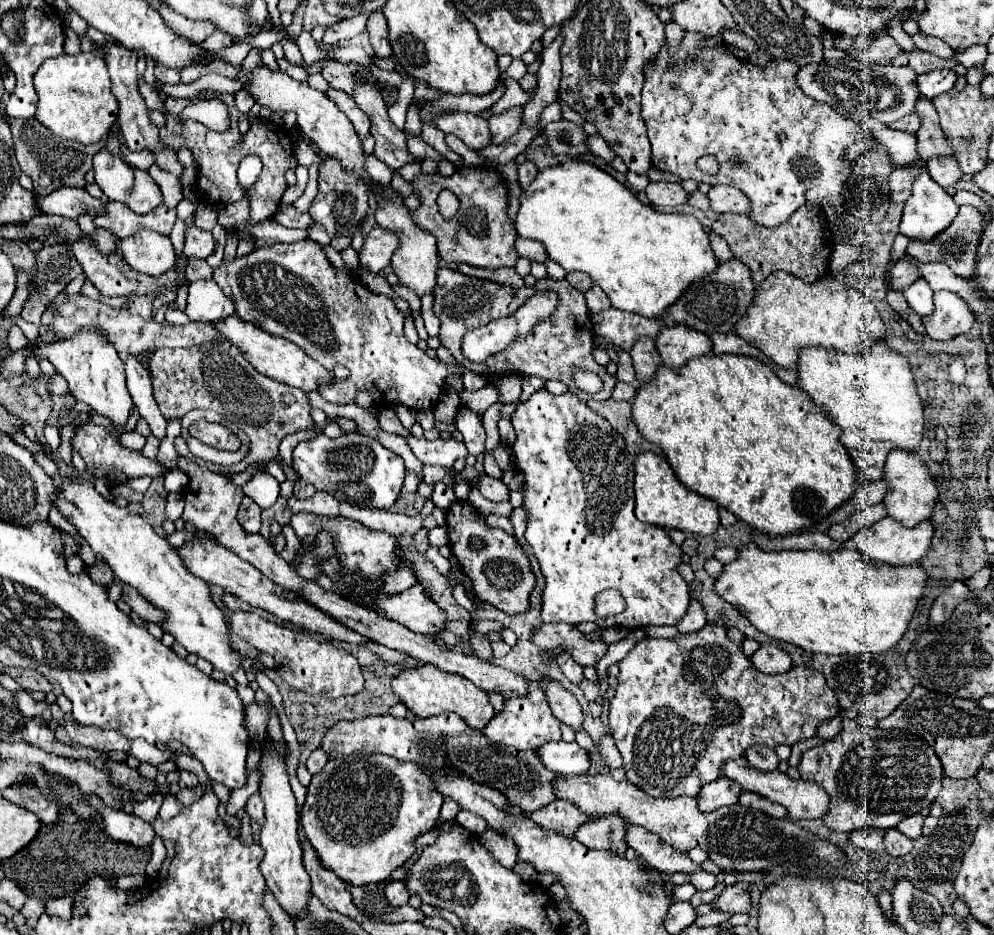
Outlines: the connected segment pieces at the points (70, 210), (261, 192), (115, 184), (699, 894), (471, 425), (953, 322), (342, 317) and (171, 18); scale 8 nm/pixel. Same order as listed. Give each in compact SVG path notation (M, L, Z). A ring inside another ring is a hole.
M61 187L57 193L45 197L35 195L35 203L41 213L55 213L71 219L77 219L81 213L89 213L91 217L103 213L103 203L99 199L91 197L85 189L75 187Z
M215 93L215 95L203 97L203 99L221 99L227 105L229 115L231 115L229 129L219 133L219 131L203 127L203 123L191 121L191 119L179 121L177 115L185 109L185 105L191 103L191 99L169 99L167 101L167 107L169 107L167 121L163 127L159 127L161 143L167 145L169 149L175 149L175 151L179 151L181 145L185 145L193 153L197 167L199 167L199 179L197 179L195 193L197 193L199 201L207 201L211 205L229 205L229 203L235 203L241 199L241 187L237 183L237 167L239 167L243 157L257 155L263 161L263 171L261 171L257 183L249 191L249 223L261 223L265 219L271 219L279 209L279 201L281 201L283 191L287 189L287 181L283 175L289 167L297 167L297 161L293 159L291 137L287 133L279 137L279 133L267 129L267 125L263 125L263 121L259 117L253 117L249 133L241 135L237 129L237 121L239 121L241 113L235 109L233 95ZM173 133L179 133L181 137L173 137Z
M113 139L109 141L107 147L103 147L95 157L93 157L93 173L95 173L95 181L101 187L101 191L111 199L111 201L121 201L125 203L131 211L135 213L149 213L155 207L163 205L163 193L159 189L159 185L151 179L149 173L131 167L129 163L123 161L121 151L119 151L119 141Z
M722 881L718 882L717 885L711 890L697 891L695 895L691 898L690 903L695 908L702 904L710 903L723 891L723 889L725 889L725 887L726 885Z
M463 409L461 415L455 421L457 431L463 435L463 441L467 445L467 451L471 455L479 455L483 453L483 445L485 445L485 429L481 419L477 417L477 413L473 413L471 409Z
M937 291L933 297L935 309L923 319L927 335L931 339L947 341L959 333L971 329L975 317L973 313L961 313L961 297L951 291Z
M311 239L299 243L275 243L255 247L255 251L247 257L217 267L213 279L217 281L217 285L221 285L223 293L235 303L237 315L245 321L255 323L261 329L287 329L285 339L299 345L329 373L333 373L335 365L343 365L349 369L347 379L337 379L333 375L333 381L329 385L317 387L317 393L329 403L347 405L355 401L359 391L367 391L371 393L375 407L383 407L397 401L413 411L429 409L437 405L437 399L445 389L445 377L451 371L463 375L461 367L451 367L443 361L435 361L417 345L409 343L403 335L405 319L395 307L393 299L369 291L361 281L355 279L353 273L337 269L333 263L329 263L321 247Z
M161 3L159 13L165 17L165 21L169 21L173 25L173 29L177 29L179 33L185 33L185 37L193 37L193 41L203 43L211 33L213 33L213 25L211 21L193 21L193 19L185 19L183 15L175 13L169 5Z

